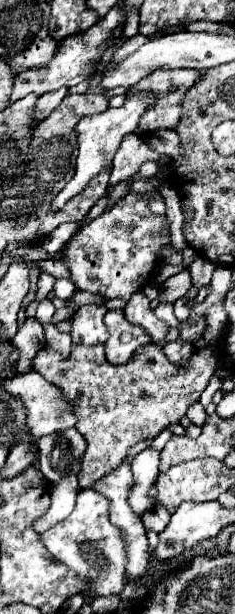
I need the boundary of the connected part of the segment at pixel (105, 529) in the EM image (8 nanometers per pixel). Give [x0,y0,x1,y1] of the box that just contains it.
[41,488,127,598]

